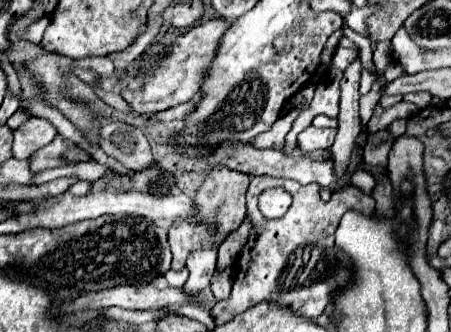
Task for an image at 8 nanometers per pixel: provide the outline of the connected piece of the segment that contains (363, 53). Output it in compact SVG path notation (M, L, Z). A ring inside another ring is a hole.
M344 22L342 25L342 30L344 32L344 36L352 40L360 47L360 58L362 62L362 69L368 68L371 72L377 74L377 71L375 69L372 60L373 50L371 47L371 42L367 38L364 38L364 36L354 32Z

